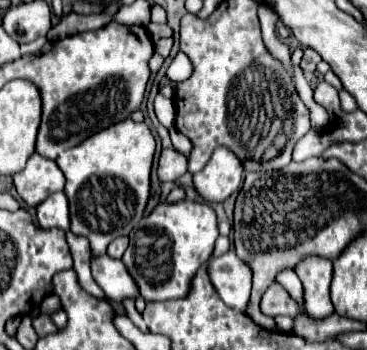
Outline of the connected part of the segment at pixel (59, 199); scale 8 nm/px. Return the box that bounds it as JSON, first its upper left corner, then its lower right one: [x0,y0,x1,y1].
[37,193,69,231]

